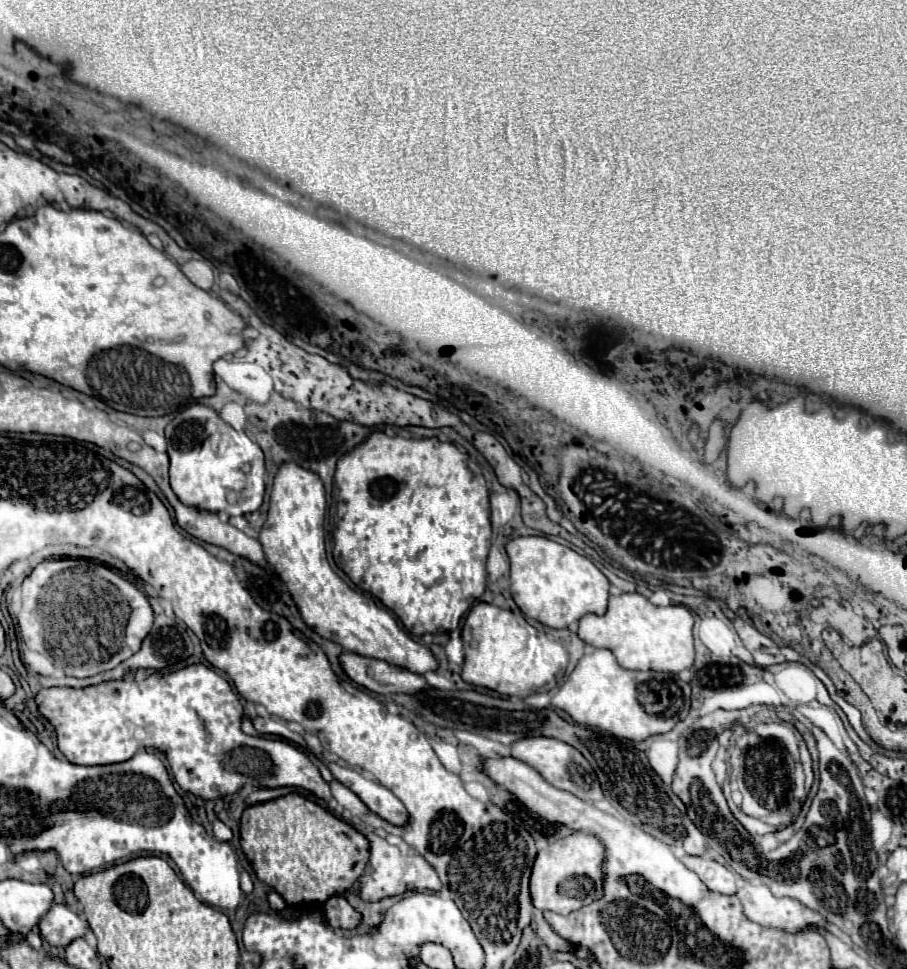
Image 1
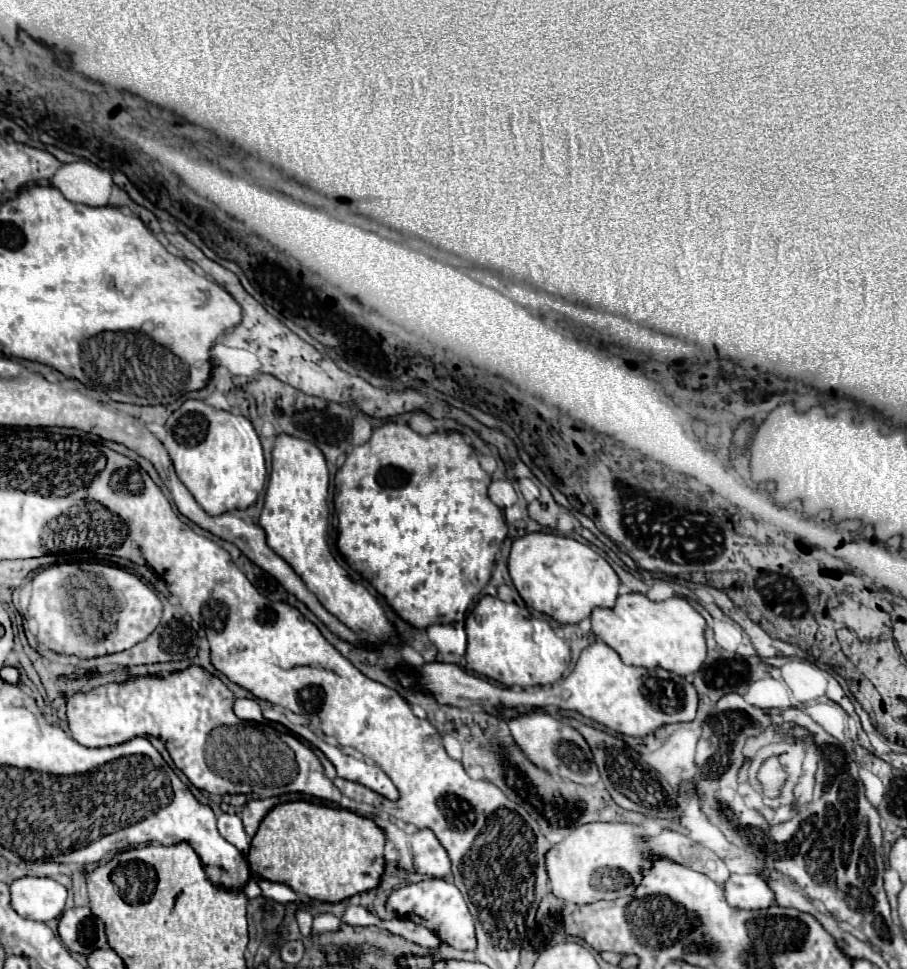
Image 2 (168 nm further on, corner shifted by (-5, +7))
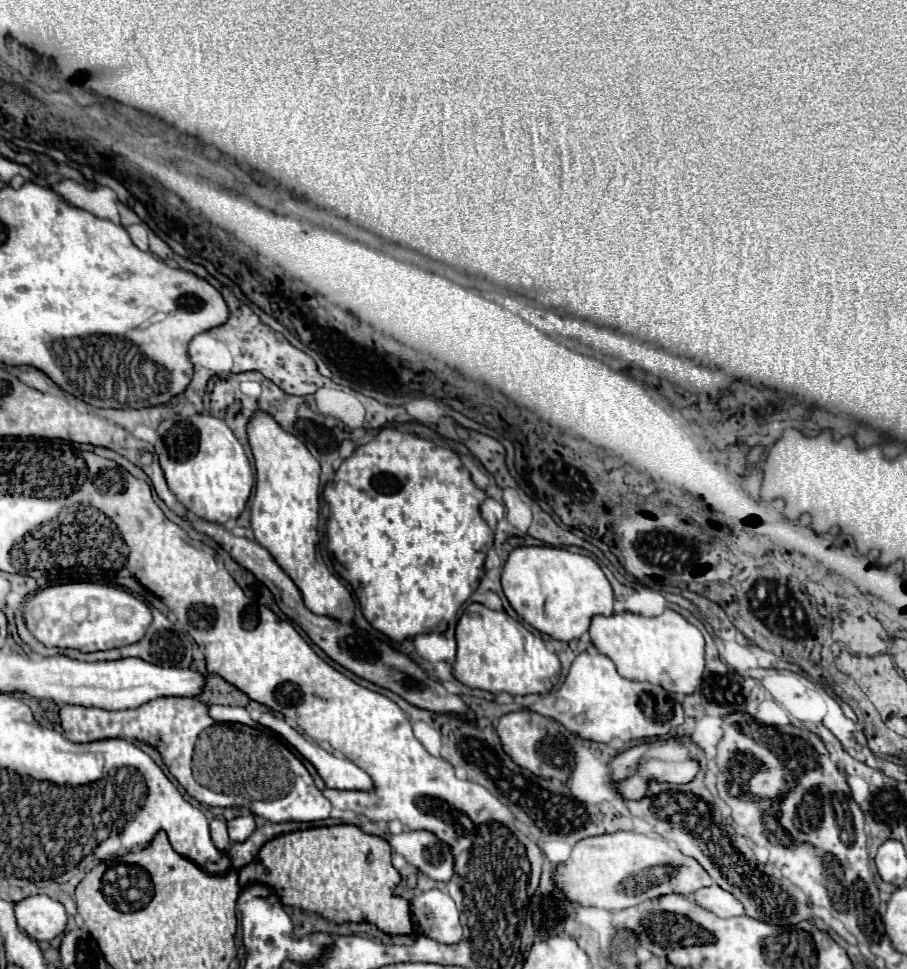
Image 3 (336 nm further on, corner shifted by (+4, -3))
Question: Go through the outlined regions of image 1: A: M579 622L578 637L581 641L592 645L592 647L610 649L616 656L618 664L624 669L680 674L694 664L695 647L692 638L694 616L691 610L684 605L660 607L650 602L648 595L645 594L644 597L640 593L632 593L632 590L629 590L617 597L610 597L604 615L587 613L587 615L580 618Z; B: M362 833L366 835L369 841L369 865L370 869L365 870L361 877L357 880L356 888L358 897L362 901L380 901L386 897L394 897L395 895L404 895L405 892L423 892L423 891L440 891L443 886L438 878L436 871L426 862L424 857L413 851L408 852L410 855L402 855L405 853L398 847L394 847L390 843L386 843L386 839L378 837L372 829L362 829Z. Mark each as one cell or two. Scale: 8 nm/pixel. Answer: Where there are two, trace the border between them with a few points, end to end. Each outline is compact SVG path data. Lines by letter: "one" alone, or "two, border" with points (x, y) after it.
A: one
B: one

